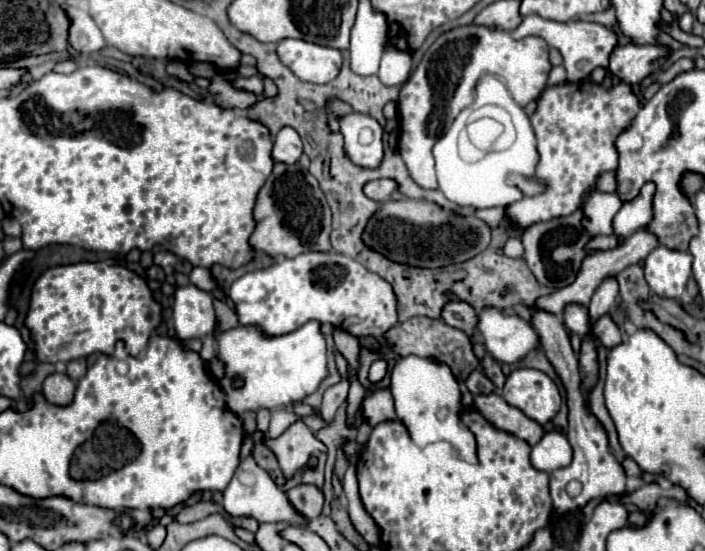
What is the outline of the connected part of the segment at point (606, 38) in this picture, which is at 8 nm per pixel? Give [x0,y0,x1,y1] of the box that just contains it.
[512,15,618,81]

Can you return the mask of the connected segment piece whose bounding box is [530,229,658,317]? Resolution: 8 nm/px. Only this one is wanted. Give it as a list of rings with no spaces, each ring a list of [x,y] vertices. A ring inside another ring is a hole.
[[[640,229],[640,231],[634,231],[632,235],[628,235],[628,239],[626,239],[622,245],[618,245],[616,249],[596,251],[596,253],[588,255],[588,257],[584,259],[584,263],[580,265],[580,271],[578,271],[578,275],[576,275],[576,279],[574,279],[572,285],[562,287],[562,289],[550,293],[550,295],[538,297],[536,303],[530,305],[530,311],[552,311],[552,315],[558,315],[558,317],[560,317],[560,315],[564,313],[564,307],[568,307],[570,303],[576,303],[576,305],[586,307],[588,301],[590,301],[590,297],[594,295],[596,287],[598,287],[604,279],[608,279],[608,275],[618,275],[618,273],[624,271],[628,265],[634,265],[634,263],[644,261],[646,255],[648,255],[656,245],[658,245],[656,237],[654,237],[652,233],[648,233],[646,229]]]

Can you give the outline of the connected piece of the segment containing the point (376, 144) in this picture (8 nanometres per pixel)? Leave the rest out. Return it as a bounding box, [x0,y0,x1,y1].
[342,113,382,167]

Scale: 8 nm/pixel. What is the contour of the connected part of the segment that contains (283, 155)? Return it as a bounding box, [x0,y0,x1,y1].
[272,127,302,163]

